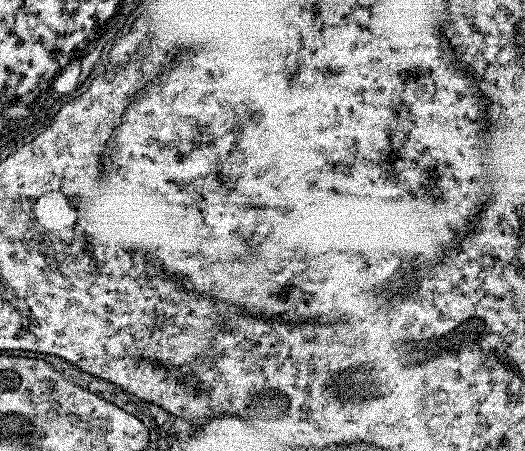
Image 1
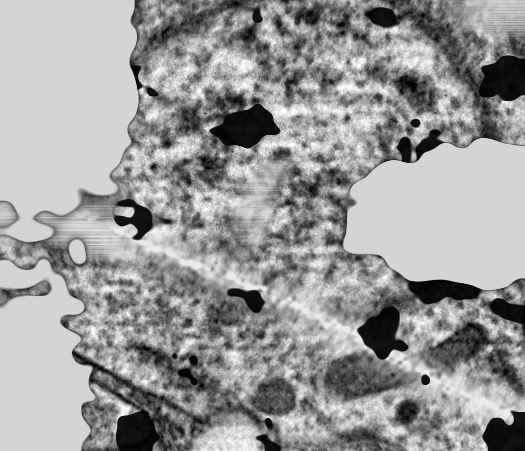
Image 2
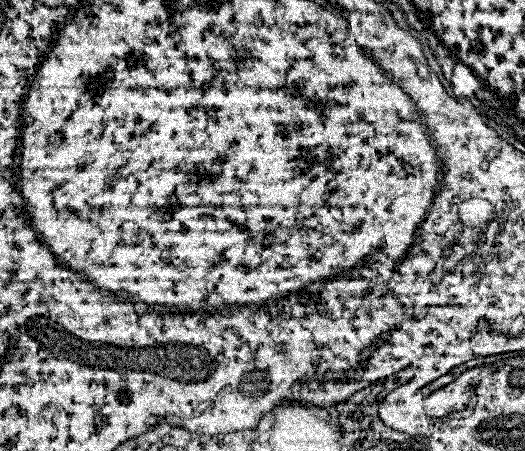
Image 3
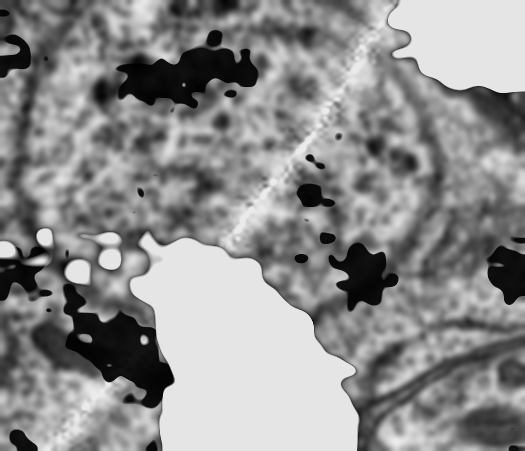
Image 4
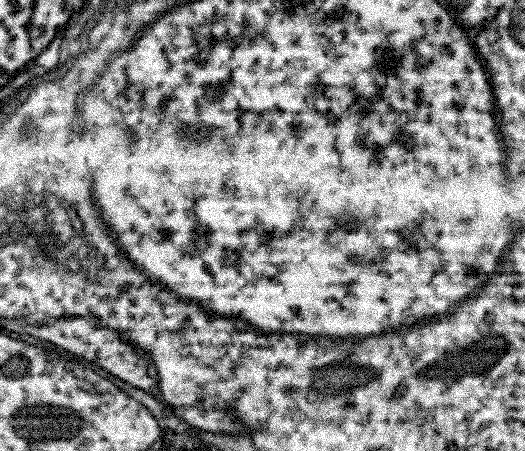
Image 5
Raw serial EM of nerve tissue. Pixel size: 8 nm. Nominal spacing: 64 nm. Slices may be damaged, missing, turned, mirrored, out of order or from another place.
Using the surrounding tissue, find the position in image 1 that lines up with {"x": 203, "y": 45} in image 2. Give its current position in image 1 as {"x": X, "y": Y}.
{"x": 220, "y": 59}

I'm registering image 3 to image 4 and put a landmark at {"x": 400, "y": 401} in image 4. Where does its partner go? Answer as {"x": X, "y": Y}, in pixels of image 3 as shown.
{"x": 404, "y": 380}

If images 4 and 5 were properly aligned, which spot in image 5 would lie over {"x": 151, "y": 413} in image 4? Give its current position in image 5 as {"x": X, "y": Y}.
{"x": 378, "y": 407}

